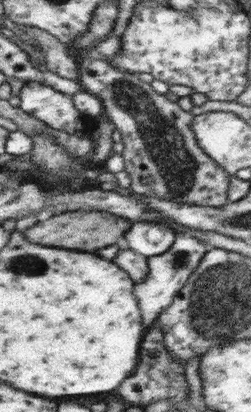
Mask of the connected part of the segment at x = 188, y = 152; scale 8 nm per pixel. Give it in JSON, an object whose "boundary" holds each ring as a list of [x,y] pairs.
{"boundary":[[[95,53],[82,59],[80,63],[79,83],[86,92],[101,96],[105,105],[105,114],[117,126],[116,131],[123,134],[125,170],[131,177],[131,188],[135,194],[173,200],[199,206],[219,208],[230,203],[230,177],[233,174],[225,171],[199,145],[194,131],[194,115],[185,111],[178,103],[169,101],[167,97],[154,91],[151,83],[141,81],[135,73],[117,71],[109,65],[109,61],[99,58]]]}

